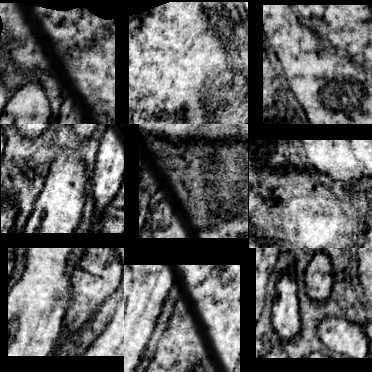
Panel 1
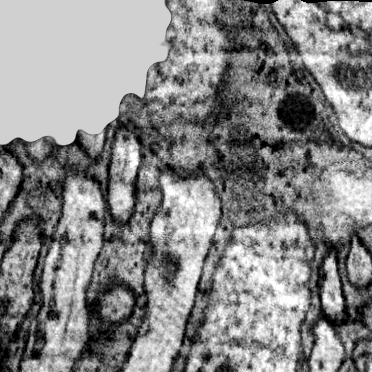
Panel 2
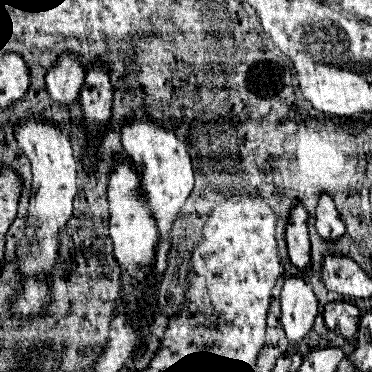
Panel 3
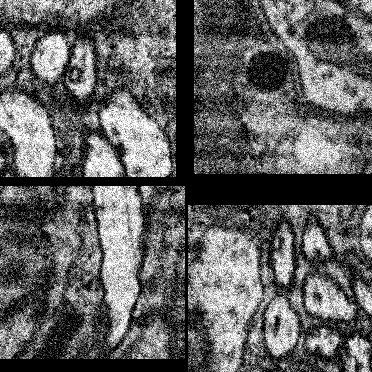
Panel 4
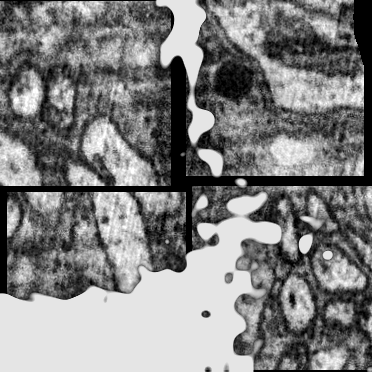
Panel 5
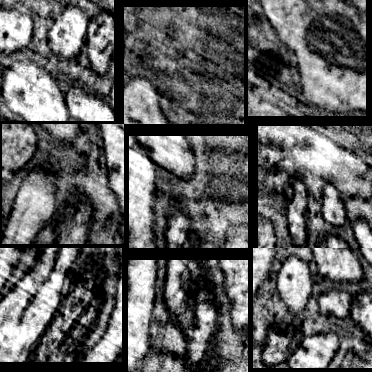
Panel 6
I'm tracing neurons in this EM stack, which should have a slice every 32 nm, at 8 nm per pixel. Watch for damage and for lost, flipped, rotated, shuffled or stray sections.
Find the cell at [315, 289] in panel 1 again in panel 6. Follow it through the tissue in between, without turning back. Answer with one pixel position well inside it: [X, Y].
[333, 211]

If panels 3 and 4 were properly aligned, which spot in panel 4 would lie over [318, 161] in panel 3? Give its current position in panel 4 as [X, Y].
[316, 155]

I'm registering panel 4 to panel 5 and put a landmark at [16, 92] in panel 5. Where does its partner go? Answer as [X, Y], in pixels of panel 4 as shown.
[40, 47]

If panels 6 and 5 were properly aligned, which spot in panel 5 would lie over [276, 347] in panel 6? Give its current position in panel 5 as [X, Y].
[288, 364]

